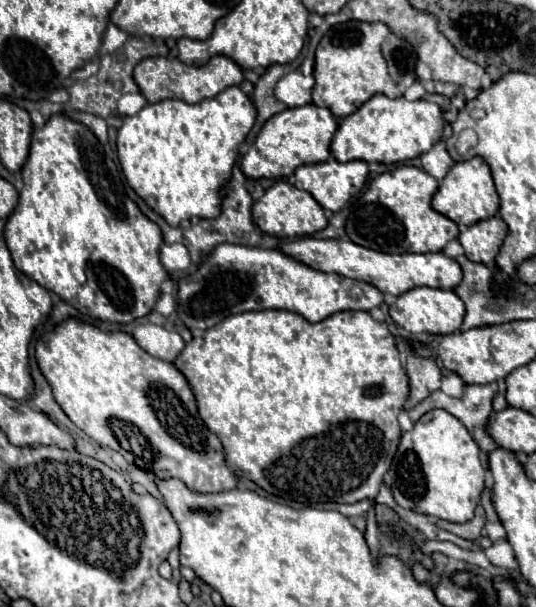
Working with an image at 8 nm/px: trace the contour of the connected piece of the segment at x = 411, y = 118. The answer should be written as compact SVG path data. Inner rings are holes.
M374 95L356 113L344 117L332 139L332 155L338 161L378 161L378 163L402 163L414 159L432 149L442 139L444 119L442 107L430 101L406 101L390 99L386 95Z

